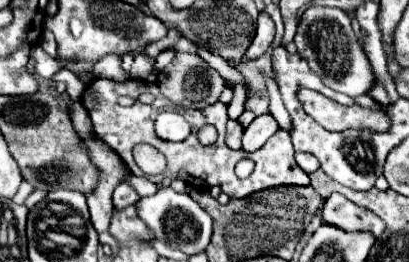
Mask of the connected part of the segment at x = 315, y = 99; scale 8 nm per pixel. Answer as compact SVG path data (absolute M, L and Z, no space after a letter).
M301 89L297 97L307 115L311 115L329 131L341 131L345 127L373 127L375 131L385 131L385 119L381 119L381 111L371 111L359 105L345 107L313 89Z

